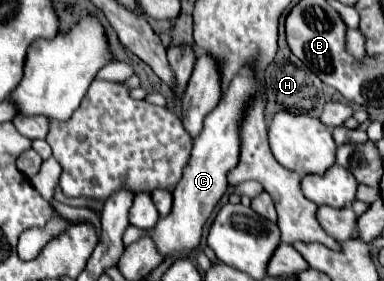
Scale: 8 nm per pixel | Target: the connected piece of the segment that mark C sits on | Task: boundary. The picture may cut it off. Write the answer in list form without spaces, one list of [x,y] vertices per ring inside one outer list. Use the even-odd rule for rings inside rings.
[[[241,70],[237,74],[237,78],[233,78],[233,82],[229,84],[227,92],[223,94],[219,106],[205,118],[203,132],[193,140],[191,160],[189,160],[187,168],[183,170],[181,182],[173,190],[173,208],[171,208],[169,216],[161,218],[157,222],[157,226],[153,226],[149,232],[141,232],[139,228],[129,226],[125,230],[125,236],[123,236],[125,247],[137,242],[139,238],[147,236],[157,246],[157,252],[161,254],[163,262],[173,260],[175,254],[185,254],[185,258],[189,258],[193,252],[197,252],[199,242],[201,242],[201,234],[203,234],[203,224],[207,222],[215,204],[221,200],[221,196],[227,190],[227,178],[225,176],[239,162],[237,122],[241,120],[241,110],[245,108],[247,100],[253,94],[257,94],[257,90],[259,90],[259,82],[257,82],[257,78],[253,76],[251,70]],[[223,100],[229,100],[229,134],[227,136],[223,134]]]

